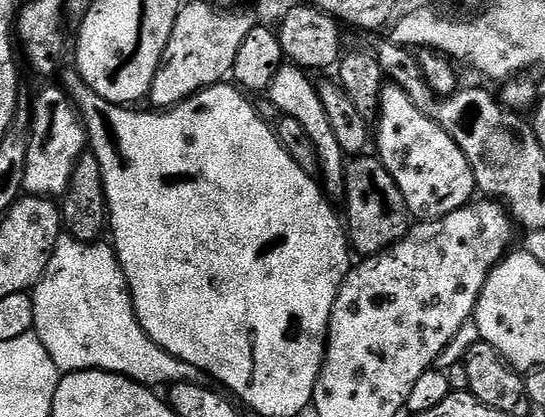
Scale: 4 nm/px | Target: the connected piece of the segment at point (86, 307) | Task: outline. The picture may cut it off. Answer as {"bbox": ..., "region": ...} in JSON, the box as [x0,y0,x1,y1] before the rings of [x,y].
{"bbox":[32,235,212,387],"region":[[[69,235],[59,237],[44,275],[32,290],[32,332],[46,345],[55,370],[65,375],[99,369],[101,373],[122,376],[150,387],[180,383],[209,386],[212,379],[206,373],[189,361],[171,356],[144,332],[134,313],[118,254],[114,252],[113,244],[102,244],[75,241]]]}

